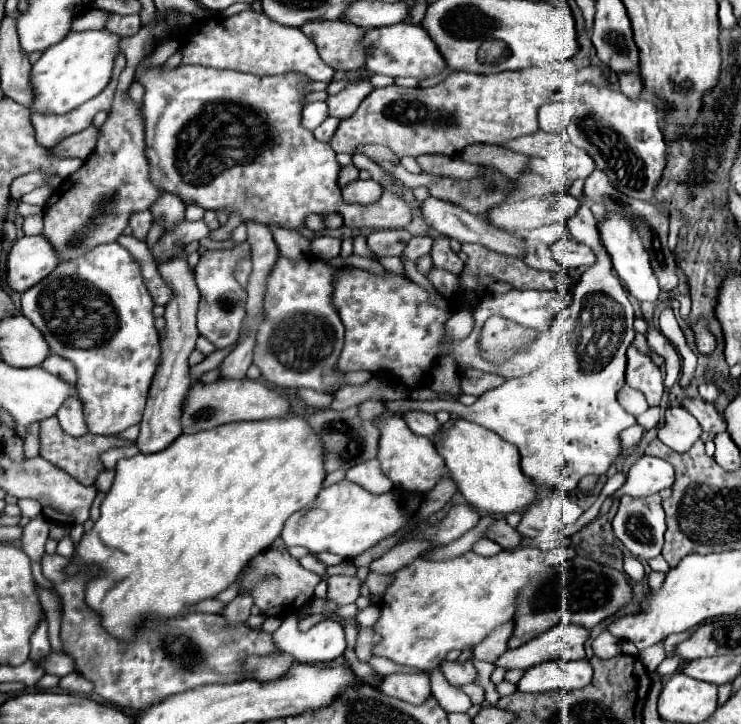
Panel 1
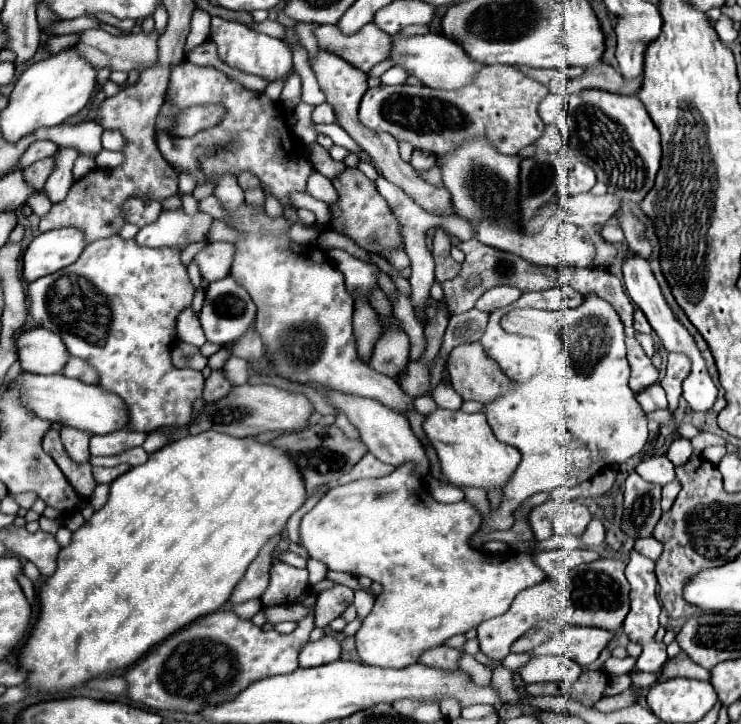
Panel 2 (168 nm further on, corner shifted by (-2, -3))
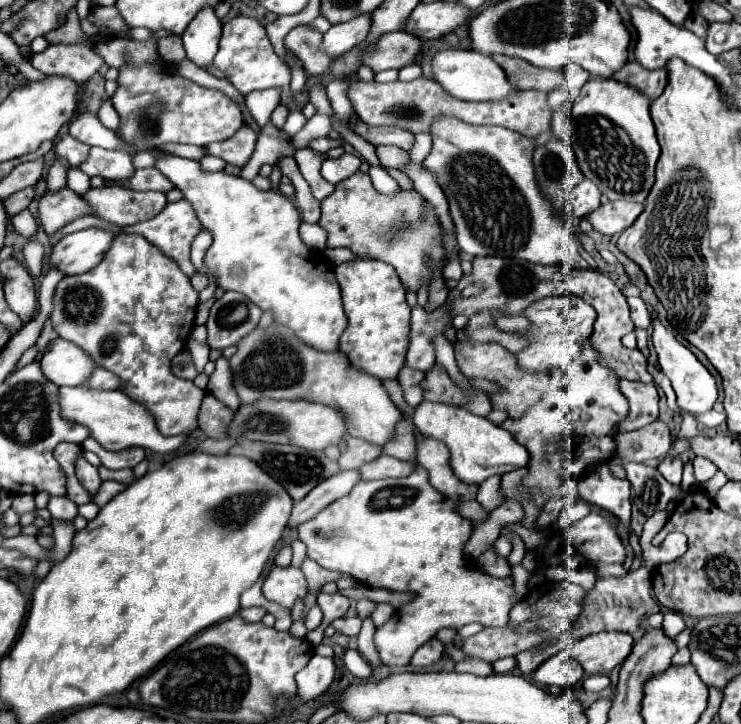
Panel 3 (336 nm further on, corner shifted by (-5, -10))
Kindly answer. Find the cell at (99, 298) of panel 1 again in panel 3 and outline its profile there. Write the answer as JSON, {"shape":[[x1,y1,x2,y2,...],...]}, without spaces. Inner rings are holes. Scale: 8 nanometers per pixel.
{"shape":[[118,234,104,260,86,274,66,276,54,294,54,310,50,322,60,338,84,348,98,366,114,372,124,382,122,392,142,402,156,418,158,430,166,436,194,432,198,428,198,410,204,392,190,380,176,378,170,372,170,360,184,348,188,332,194,328,198,308,198,292,180,266,154,248,146,238,136,234]]}

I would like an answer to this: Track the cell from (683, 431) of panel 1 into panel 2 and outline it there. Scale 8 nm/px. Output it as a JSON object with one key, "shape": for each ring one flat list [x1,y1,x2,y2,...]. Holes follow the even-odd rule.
{"shape":[[679,437,675,439,671,445,669,445,669,453,667,457,673,461,673,465,683,465,693,453,693,447,691,447,691,441,685,439,685,437]]}

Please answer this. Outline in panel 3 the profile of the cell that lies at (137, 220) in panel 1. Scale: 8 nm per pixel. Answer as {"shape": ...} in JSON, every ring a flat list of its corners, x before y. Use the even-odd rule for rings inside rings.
{"shape":[[124,186,90,188,82,198,92,208,92,216,122,228,148,220,166,206,162,192,140,192]]}

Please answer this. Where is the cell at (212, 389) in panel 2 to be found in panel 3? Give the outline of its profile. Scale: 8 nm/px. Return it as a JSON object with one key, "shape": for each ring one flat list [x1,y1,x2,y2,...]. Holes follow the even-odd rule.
{"shape":[[206,394,198,412,198,428,214,440,222,440,228,438,226,436,226,424,230,424,234,412,224,406,222,402,218,402,212,394]]}

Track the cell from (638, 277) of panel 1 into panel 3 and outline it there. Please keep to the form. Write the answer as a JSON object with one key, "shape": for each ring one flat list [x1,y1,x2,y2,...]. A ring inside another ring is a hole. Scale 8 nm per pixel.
{"shape":[[652,312,652,324,654,324,654,334,652,334,652,340,654,340,654,346,656,346,656,354,658,354,658,364,660,364,660,370,668,376,668,380,672,382,672,388,678,396,678,404,680,408,688,410,688,412,708,412,712,410,714,402,716,402,716,396,718,396,718,390,716,390,716,380,714,376,696,360,696,356,684,346,680,344,672,332,668,332,656,312]]}

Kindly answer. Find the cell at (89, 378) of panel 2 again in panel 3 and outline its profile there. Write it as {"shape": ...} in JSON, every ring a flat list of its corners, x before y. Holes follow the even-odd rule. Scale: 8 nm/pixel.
{"shape":[[96,368,88,380,88,386,100,390,118,390,122,386,122,380,104,368]]}

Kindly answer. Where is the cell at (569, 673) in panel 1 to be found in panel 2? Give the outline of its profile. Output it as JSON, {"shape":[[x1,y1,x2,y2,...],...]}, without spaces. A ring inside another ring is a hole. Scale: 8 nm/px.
{"shape":[[551,655,551,657,533,657,519,673,525,683,551,683,551,681,575,683,581,677,583,669,563,655]]}

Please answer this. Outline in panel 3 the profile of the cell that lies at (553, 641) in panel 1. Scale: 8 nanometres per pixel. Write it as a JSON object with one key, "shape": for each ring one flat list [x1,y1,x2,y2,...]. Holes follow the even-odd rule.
{"shape":[[600,632,574,642,568,652,582,664,584,672,610,674,632,652,634,638,622,632]]}

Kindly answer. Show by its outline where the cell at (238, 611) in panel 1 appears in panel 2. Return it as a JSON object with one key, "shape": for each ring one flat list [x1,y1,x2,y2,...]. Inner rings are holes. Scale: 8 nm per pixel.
{"shape":[[279,535,275,539,271,539,261,549,257,559,249,565,245,577,239,581,239,585,231,593,231,599,229,599,231,605,241,605,245,601,259,599,265,593,267,583,269,583,269,569,271,569,271,561,273,561,273,549,275,549,275,543,279,539,281,539]]}

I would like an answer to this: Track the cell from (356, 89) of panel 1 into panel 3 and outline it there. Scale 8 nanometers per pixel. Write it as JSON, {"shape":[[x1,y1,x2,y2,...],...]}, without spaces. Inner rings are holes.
{"shape":[[316,114,314,118,310,118,310,120,306,122,306,126,304,126,298,134,294,134,294,136,292,136,292,146,294,146,296,150,306,148,314,138,328,136,328,134,330,134,330,130,332,130,332,126,330,126,328,116]]}

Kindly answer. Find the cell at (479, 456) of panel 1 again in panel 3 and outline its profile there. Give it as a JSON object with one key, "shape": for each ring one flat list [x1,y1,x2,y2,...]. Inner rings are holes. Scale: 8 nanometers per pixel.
{"shape":[[422,400,414,408,412,420,422,434,432,436,448,446,452,470,462,482,480,484,482,480,490,478,492,474,506,474,506,472,518,470,528,464,526,448,522,444,518,444,508,430,492,424,486,418,480,418,480,416,468,412,466,408]]}

